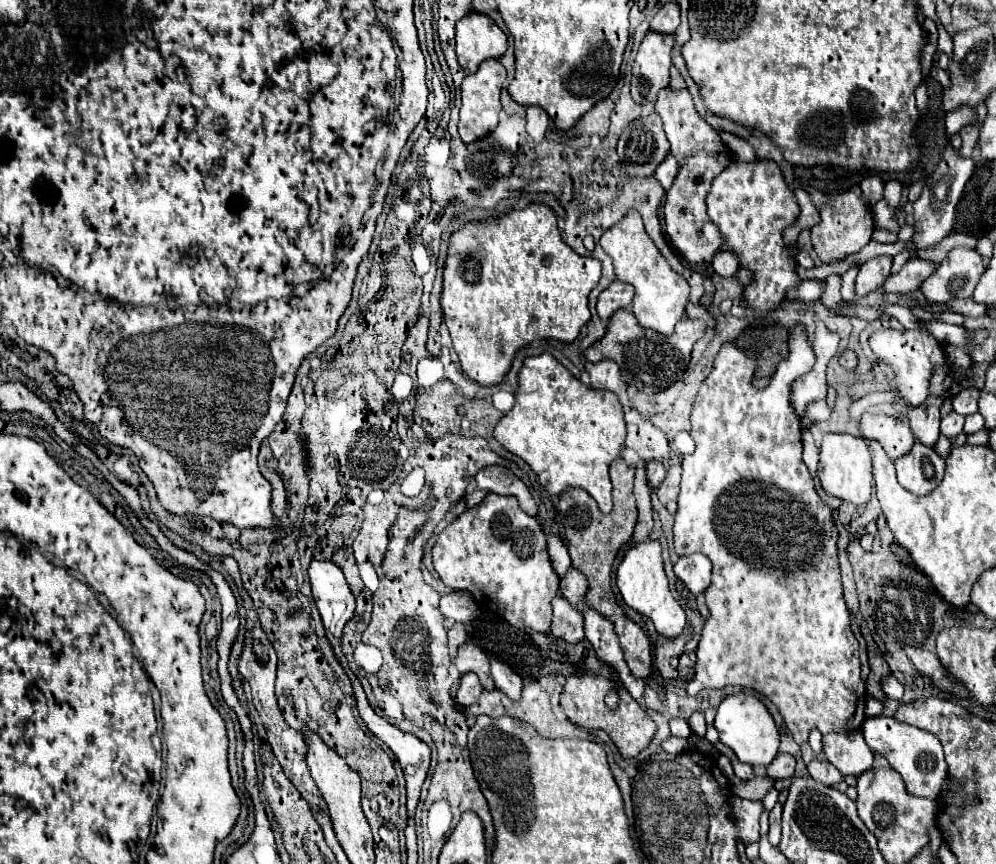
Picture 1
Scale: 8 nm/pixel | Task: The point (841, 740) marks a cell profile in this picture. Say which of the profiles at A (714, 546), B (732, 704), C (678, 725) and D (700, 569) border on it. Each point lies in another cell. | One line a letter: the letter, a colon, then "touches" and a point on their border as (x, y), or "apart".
A: touches (841, 731)
B: apart
C: apart
D: apart

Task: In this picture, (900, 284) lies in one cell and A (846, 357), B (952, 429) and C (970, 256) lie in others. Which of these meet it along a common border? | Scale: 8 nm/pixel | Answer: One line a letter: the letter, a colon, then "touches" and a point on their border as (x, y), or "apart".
A: apart
B: apart
C: touches (928, 276)

